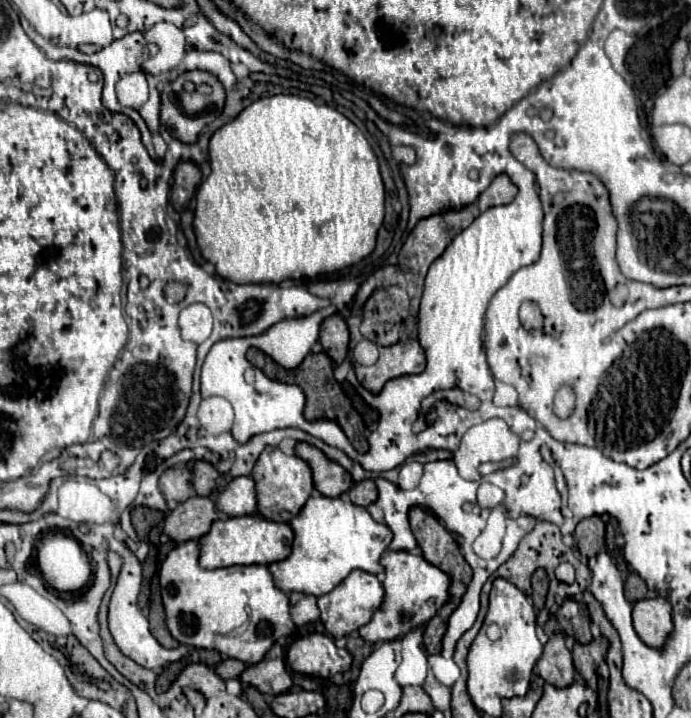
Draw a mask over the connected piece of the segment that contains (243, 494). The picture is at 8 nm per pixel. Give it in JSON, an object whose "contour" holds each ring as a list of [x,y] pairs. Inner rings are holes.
{"contour":[[[237,476],[233,478],[215,500],[217,510],[221,510],[225,516],[245,516],[253,514],[257,508],[257,496],[255,496],[255,484],[249,476]]]}

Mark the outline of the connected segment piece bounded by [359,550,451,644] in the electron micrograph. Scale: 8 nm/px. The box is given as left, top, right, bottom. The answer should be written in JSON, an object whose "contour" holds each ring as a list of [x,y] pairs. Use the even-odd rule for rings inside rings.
{"contour":[[[385,550],[379,562],[385,568],[385,580],[383,580],[385,598],[383,604],[375,610],[373,618],[359,628],[361,638],[371,644],[399,640],[407,632],[423,628],[437,614],[437,610],[445,602],[449,602],[449,584],[451,584],[449,576],[435,564],[427,562],[421,554],[411,554],[405,550]],[[429,598],[437,598],[435,606],[427,606]]]}

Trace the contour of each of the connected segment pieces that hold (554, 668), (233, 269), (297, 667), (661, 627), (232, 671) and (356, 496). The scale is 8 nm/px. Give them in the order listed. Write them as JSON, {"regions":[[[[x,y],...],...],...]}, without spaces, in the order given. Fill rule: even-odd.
{"regions":[[[[553,634],[549,636],[547,644],[543,646],[543,654],[535,664],[535,670],[545,682],[563,688],[573,684],[573,662],[571,662],[571,652],[565,646],[565,636],[563,634]]],[[[285,94],[259,98],[253,104],[249,104],[235,120],[221,126],[211,136],[209,163],[211,168],[209,178],[199,184],[197,194],[195,194],[197,206],[195,206],[193,230],[195,230],[197,244],[199,244],[203,258],[209,260],[215,266],[217,274],[223,276],[225,280],[239,282],[239,284],[265,284],[265,282],[281,282],[287,278],[315,278],[317,274],[335,272],[345,266],[357,264],[359,260],[363,260],[365,256],[373,252],[377,230],[381,228],[383,216],[385,216],[385,188],[383,188],[381,174],[379,174],[379,162],[367,138],[361,134],[361,130],[335,108],[325,106],[325,104],[319,106],[311,102],[309,98],[285,96]]],[[[309,634],[291,642],[287,650],[287,664],[297,674],[329,678],[351,666],[351,654],[345,648],[337,648],[333,636]]],[[[663,596],[643,598],[633,604],[633,626],[639,638],[649,646],[661,646],[669,632],[673,630],[671,622],[671,604]]],[[[227,658],[223,662],[219,662],[215,666],[215,672],[223,678],[223,680],[229,680],[229,678],[239,678],[241,672],[245,670],[245,664],[241,660],[233,660],[233,658]]],[[[361,480],[355,482],[349,490],[349,500],[357,506],[369,506],[377,500],[377,486],[373,480]]]]}

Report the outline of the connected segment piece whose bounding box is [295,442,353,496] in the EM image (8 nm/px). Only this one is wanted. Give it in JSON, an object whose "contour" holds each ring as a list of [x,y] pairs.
{"contour":[[[297,442],[295,456],[303,458],[309,464],[313,472],[313,484],[323,496],[339,496],[351,488],[353,480],[349,472],[345,472],[345,468],[339,464],[333,464],[319,448],[307,442]]]}

